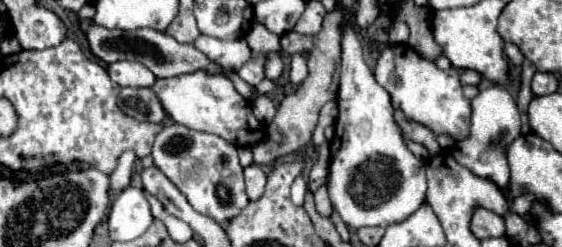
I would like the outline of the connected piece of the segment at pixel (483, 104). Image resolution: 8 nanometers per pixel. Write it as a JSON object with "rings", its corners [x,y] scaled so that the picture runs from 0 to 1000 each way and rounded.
{"rings":[[[875,344],[861,368],[854,368],[851,393],[840,401],[840,482],[836,482],[836,547],[822,571],[811,571],[811,587],[804,595],[804,628],[811,636],[811,652],[826,676],[833,676],[843,709],[861,717],[879,733],[886,757],[900,757],[907,733],[907,676],[904,676],[904,636],[900,636],[900,603],[907,595],[907,579],[915,571],[915,555],[925,555],[925,457],[918,441],[918,409],[911,401],[911,385],[900,368],[900,352],[893,344]]]}

